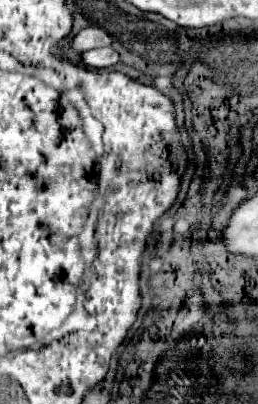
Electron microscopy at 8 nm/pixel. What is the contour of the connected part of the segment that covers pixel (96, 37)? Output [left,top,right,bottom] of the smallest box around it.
[74,27,112,51]

